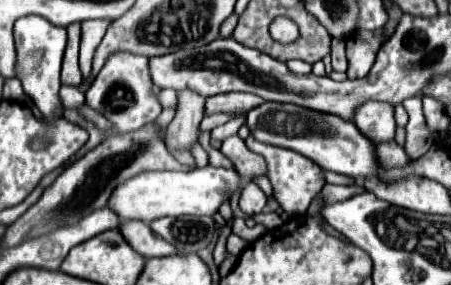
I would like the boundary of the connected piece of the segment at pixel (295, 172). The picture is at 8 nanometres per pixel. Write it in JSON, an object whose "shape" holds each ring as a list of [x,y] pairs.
{"shape":[[[253,137],[245,139],[245,145],[253,151],[253,153],[259,153],[265,157],[267,161],[267,177],[271,179],[273,183],[273,189],[275,189],[275,199],[277,201],[283,201],[279,203],[281,209],[285,213],[289,213],[291,217],[297,217],[297,215],[303,215],[309,207],[309,203],[313,201],[313,197],[323,189],[323,171],[319,165],[315,165],[313,161],[309,161],[307,157],[295,153],[295,151],[289,151],[289,149],[279,149],[279,147],[273,147],[273,145],[265,145],[265,143],[259,143],[255,141]]]}

